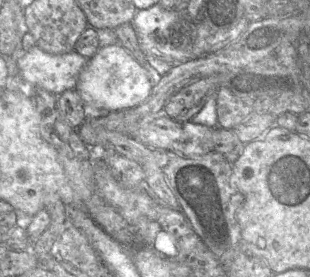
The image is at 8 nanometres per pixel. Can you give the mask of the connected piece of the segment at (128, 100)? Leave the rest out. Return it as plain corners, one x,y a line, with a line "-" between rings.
114,43
99,48
88,59
75,89
87,107
88,118
138,106
149,96
152,87
153,74
121,44

